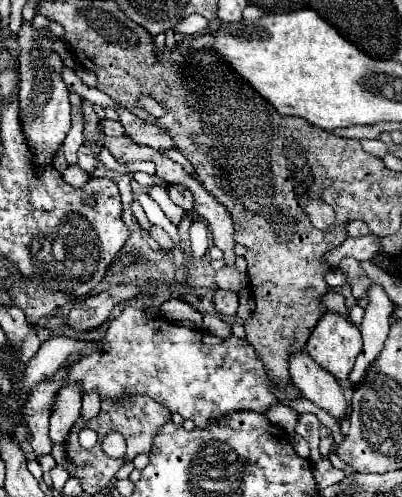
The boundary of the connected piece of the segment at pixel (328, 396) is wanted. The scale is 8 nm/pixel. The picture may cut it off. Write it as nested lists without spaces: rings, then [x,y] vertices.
[[[296,352],[290,358],[290,376],[292,384],[300,388],[302,396],[326,410],[332,418],[342,422],[346,418],[348,402],[338,380],[332,374],[326,374],[306,352]]]

